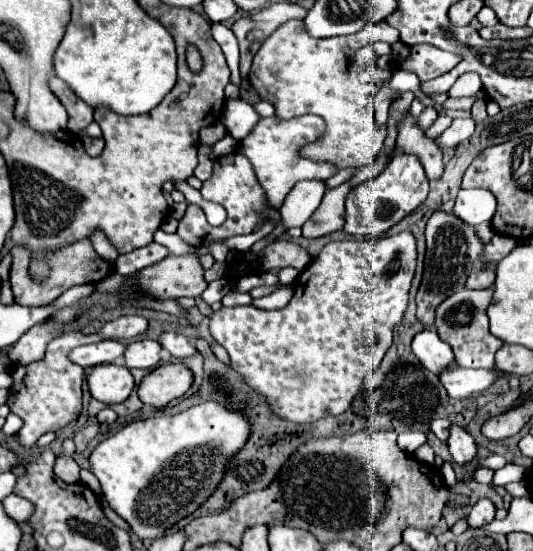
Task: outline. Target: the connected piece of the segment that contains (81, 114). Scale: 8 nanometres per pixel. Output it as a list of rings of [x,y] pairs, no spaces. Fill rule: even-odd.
[[[56,75],[50,77],[50,89],[56,93],[56,97],[62,101],[62,105],[68,111],[68,129],[72,133],[78,133],[80,129],[88,127],[94,119],[94,109],[90,105],[84,105],[84,101],[80,101],[80,97],[76,97],[68,85],[64,85]]]

